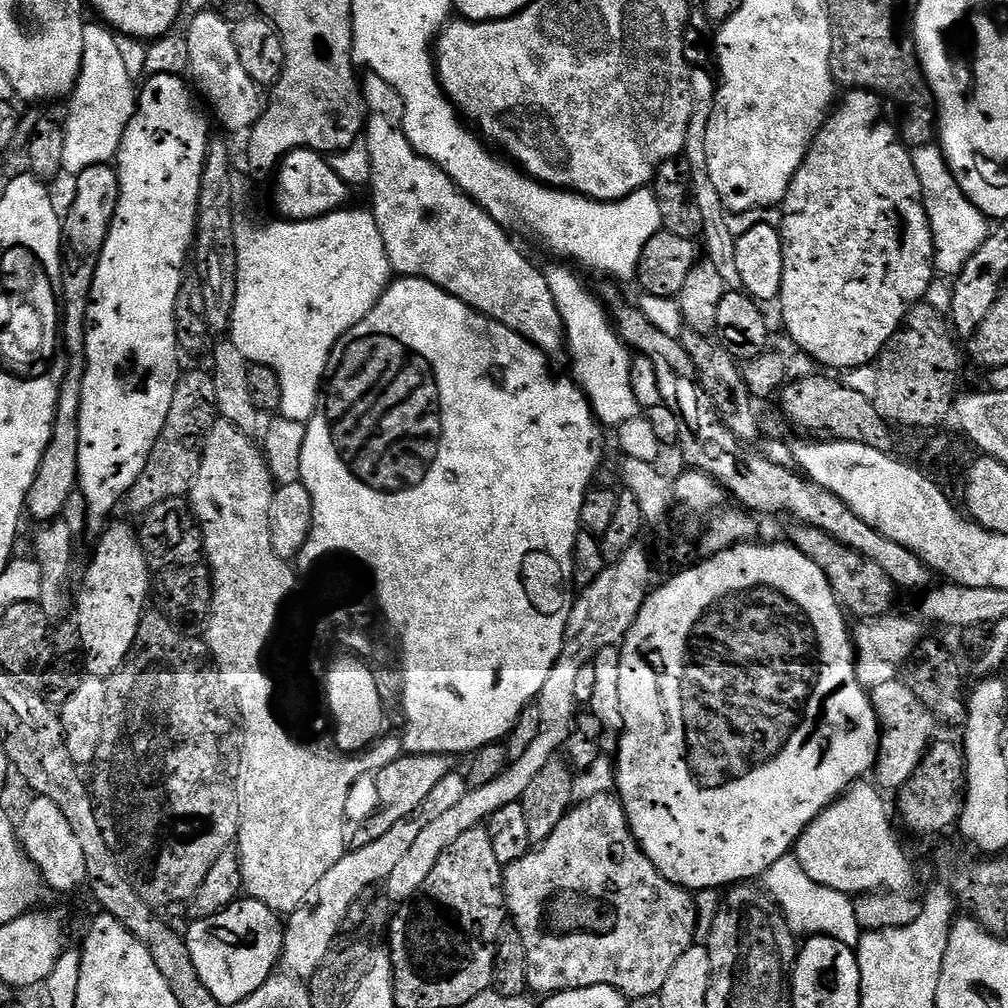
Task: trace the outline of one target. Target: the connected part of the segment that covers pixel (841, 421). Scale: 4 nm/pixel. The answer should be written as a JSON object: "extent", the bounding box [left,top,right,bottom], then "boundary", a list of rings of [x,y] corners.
{"extent":[779,374,897,453],"boundary":[[[813,374],[793,379],[784,384],[779,393],[780,408],[784,416],[805,437],[842,442],[858,442],[862,446],[874,446],[886,453],[893,451],[897,433],[893,425],[887,424],[878,414],[875,403],[866,394],[850,390],[839,379],[831,380],[828,376]]]}

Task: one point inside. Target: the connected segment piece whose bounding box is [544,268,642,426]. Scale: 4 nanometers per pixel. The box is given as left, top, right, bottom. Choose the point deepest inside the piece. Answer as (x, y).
(601, 361)

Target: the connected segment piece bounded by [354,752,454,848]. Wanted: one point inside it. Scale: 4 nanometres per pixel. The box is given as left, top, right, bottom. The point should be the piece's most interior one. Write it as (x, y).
(401, 786)

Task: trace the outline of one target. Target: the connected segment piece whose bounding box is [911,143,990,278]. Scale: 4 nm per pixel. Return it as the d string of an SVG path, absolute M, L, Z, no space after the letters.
M935 143L921 144L911 149L914 162L914 174L918 174L918 182L922 186L924 209L928 215L928 224L932 227L932 250L934 268L948 278L955 278L966 266L966 262L986 242L990 231L989 217L966 198L964 191L958 186L954 174L948 169L948 160L944 157L943 148Z

